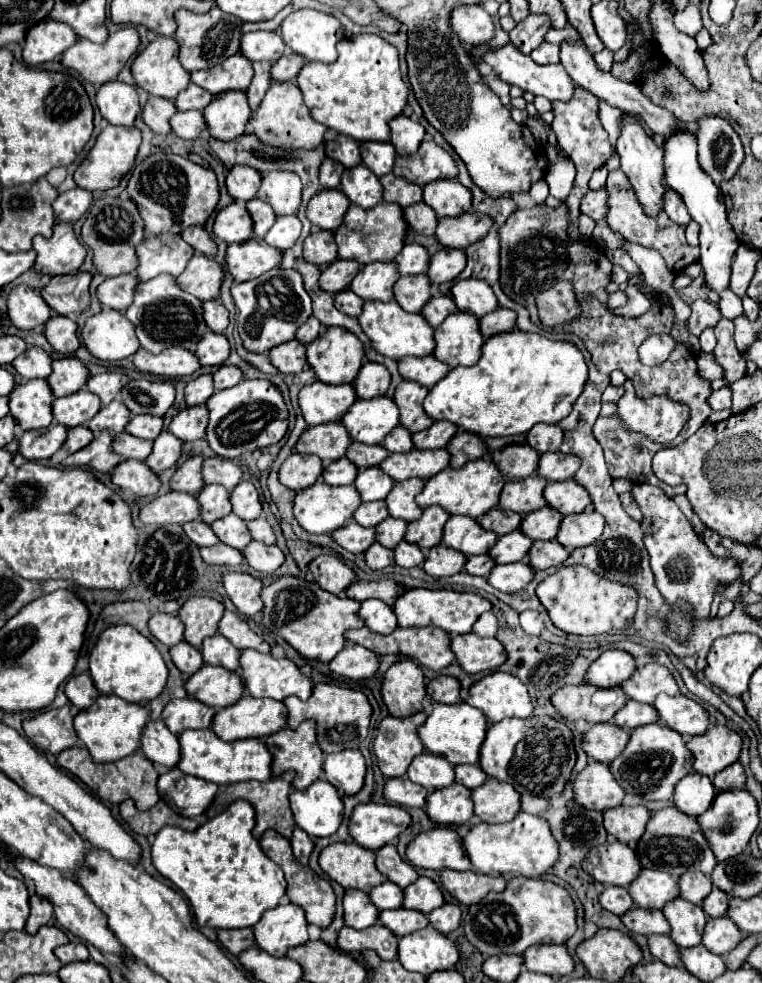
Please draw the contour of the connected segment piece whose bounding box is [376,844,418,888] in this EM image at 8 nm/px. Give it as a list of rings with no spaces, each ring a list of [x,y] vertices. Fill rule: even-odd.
[[[386,844],[384,848],[380,848],[376,852],[376,868],[394,884],[398,884],[400,888],[406,888],[408,884],[412,884],[412,880],[418,878],[416,870],[406,864],[398,852],[394,844]]]

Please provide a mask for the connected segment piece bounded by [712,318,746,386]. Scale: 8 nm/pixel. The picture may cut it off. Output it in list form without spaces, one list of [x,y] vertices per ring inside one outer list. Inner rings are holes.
[[[722,318],[714,330],[716,330],[718,344],[716,344],[712,354],[714,354],[716,364],[720,364],[722,370],[724,370],[726,384],[732,386],[734,382],[738,382],[740,378],[746,376],[746,360],[736,350],[736,344],[734,344],[734,324],[730,320]]]

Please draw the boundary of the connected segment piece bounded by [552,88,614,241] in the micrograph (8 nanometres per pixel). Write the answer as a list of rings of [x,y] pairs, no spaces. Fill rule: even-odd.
[[[576,88],[576,92],[574,92],[570,102],[552,102],[552,112],[554,112],[552,130],[556,134],[558,146],[562,150],[570,152],[570,158],[574,160],[576,170],[578,170],[578,176],[574,180],[574,188],[572,188],[568,200],[566,200],[566,206],[568,206],[569,210],[568,236],[572,240],[591,241],[591,237],[582,235],[582,232],[580,232],[578,223],[580,198],[588,192],[588,180],[592,178],[594,170],[598,170],[600,166],[604,166],[612,158],[614,148],[612,148],[612,144],[608,140],[606,130],[600,124],[600,118],[598,118],[598,100],[590,92],[584,92],[584,88]]]

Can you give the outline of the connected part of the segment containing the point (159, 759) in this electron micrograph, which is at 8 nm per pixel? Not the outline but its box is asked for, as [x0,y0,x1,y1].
[140,720,180,768]

